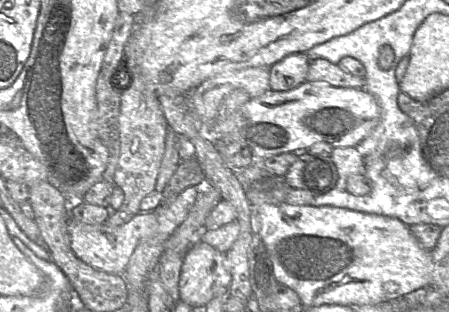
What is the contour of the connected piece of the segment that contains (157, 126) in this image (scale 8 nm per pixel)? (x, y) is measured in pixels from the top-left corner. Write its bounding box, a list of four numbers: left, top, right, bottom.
[106,72,168,226]

